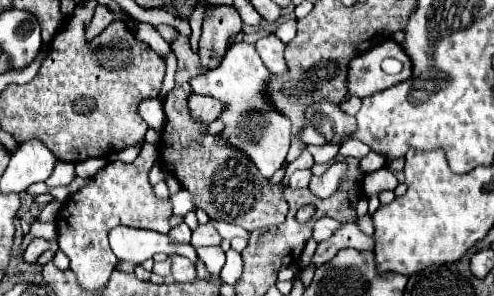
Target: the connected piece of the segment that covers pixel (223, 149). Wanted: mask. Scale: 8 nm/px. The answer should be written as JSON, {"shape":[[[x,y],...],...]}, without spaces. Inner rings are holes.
{"shape":[[[181,37],[171,45],[179,69],[175,75],[175,87],[167,95],[165,101],[165,129],[163,129],[163,147],[161,155],[169,173],[181,181],[181,185],[193,195],[195,207],[207,211],[209,219],[227,221],[241,225],[247,231],[255,231],[261,227],[279,227],[287,217],[287,201],[283,197],[285,183],[271,183],[265,179],[251,159],[239,151],[237,147],[227,145],[219,135],[207,135],[207,125],[199,125],[189,113],[189,95],[193,93],[189,81],[199,75],[199,57],[191,51],[189,39]]]}

